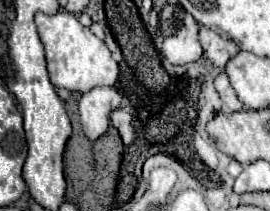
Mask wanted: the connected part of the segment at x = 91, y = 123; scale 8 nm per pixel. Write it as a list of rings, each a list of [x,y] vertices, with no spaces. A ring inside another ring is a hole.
[[[94,88],[86,94],[82,94],[78,110],[80,110],[80,122],[84,134],[94,142],[100,138],[110,124],[110,112],[116,110],[122,102],[122,94],[114,88]]]

